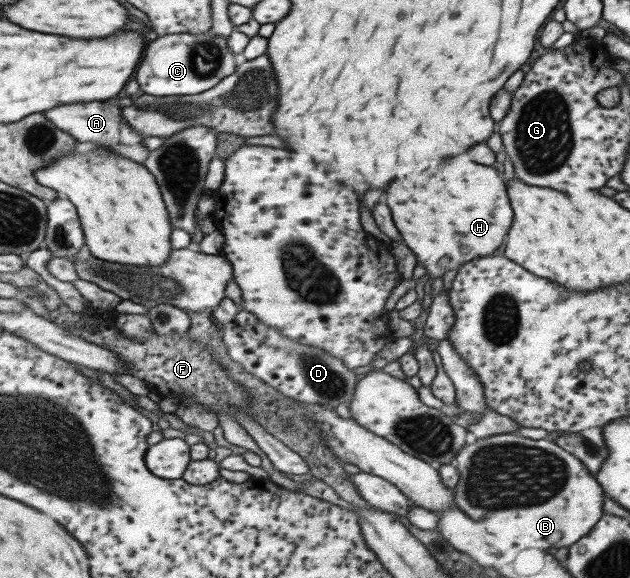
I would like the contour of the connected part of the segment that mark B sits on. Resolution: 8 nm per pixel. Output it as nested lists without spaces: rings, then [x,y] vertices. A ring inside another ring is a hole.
[[[506,433],[476,439],[458,450],[452,464],[458,471],[458,482],[452,494],[455,506],[470,520],[484,522],[490,532],[494,530],[514,530],[518,544],[527,550],[535,548],[564,548],[570,546],[590,532],[594,523],[603,515],[604,492],[600,484],[590,476],[590,471],[580,460],[570,456],[552,440],[532,440],[518,434]],[[520,498],[534,498],[536,502],[520,504]]]

